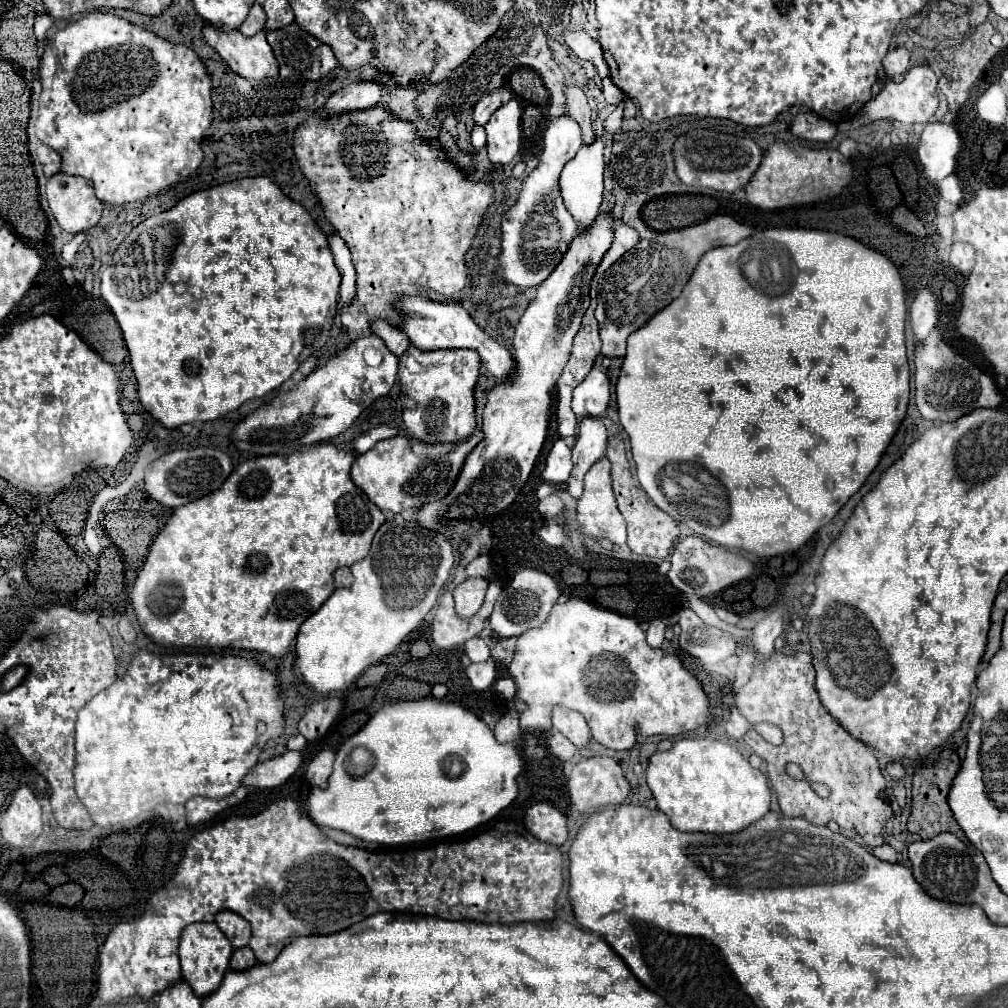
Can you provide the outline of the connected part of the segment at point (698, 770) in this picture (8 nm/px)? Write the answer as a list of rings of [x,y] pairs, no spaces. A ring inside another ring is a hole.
[[[683,739],[669,751],[657,751],[649,759],[647,785],[657,801],[657,807],[669,817],[671,825],[689,833],[739,833],[769,813],[771,787],[767,777],[749,765],[743,755],[727,743],[715,739]]]

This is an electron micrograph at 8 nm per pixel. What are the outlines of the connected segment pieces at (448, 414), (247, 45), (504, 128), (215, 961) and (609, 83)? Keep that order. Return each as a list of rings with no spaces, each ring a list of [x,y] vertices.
[[[382,319],[371,321],[371,329],[399,357],[403,421],[409,435],[423,443],[459,443],[471,437],[475,431],[473,387],[481,365],[479,353],[473,349],[419,351],[413,345],[409,347],[410,340],[403,330],[391,327]]]
[[[203,25],[203,35],[235,73],[249,79],[265,79],[279,73],[277,61],[263,31],[253,37],[243,37],[239,31],[227,33],[217,25]]]
[[[517,97],[501,105],[485,125],[487,151],[495,165],[507,165],[521,149],[521,115],[523,107]]]
[[[191,923],[181,933],[179,943],[179,959],[181,959],[181,971],[183,979],[193,987],[193,991],[203,997],[207,993],[213,993],[221,981],[225,971],[229,969],[229,959],[233,953],[233,945],[227,941],[223,931],[217,929],[215,923]]]
[[[607,77],[603,79],[602,86],[606,102],[611,105],[617,105],[620,101],[620,93],[611,78]]]

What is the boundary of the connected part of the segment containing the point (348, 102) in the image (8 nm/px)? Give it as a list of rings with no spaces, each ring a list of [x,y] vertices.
[[[351,81],[329,97],[329,101],[325,103],[325,115],[337,115],[343,111],[367,109],[371,105],[377,105],[385,87],[387,85],[379,81]]]

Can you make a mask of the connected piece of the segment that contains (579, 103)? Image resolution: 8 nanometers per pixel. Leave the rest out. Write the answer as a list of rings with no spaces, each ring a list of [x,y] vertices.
[[[565,85],[565,99],[567,99],[567,113],[581,125],[583,129],[583,143],[589,145],[595,141],[591,129],[591,111],[587,103],[587,95],[577,85]]]

